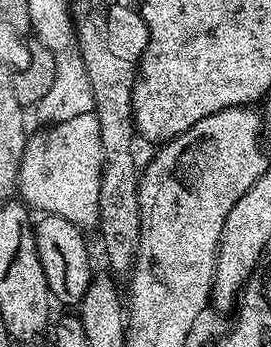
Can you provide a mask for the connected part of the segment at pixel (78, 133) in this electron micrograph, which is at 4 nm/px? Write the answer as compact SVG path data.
M94 112L77 114L77 118L69 118L60 124L52 124L28 139L23 157L19 163L18 199L28 209L39 214L59 215L75 223L82 230L94 229L99 222L99 195L101 194L101 174L103 159L101 158L101 126Z

